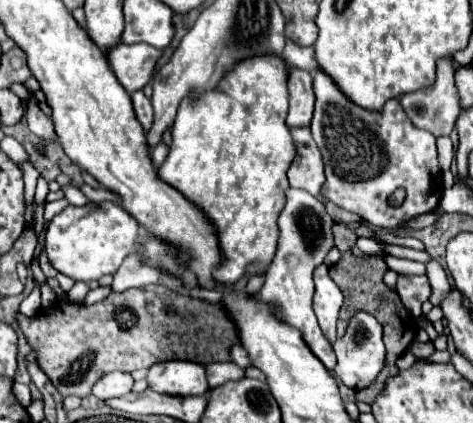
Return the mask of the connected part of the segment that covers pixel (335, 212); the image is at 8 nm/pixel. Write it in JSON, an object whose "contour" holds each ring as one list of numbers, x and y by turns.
{"contour":[[326,203,324,204,326,212,328,213,328,215,330,215,330,217,332,217,333,221,335,223,347,223,350,221,358,221,358,222,362,222,364,221,363,218,361,218,360,216,358,216,357,214,353,214,350,213,348,211,345,211,343,209,341,209,340,207,334,205,333,203]]}

